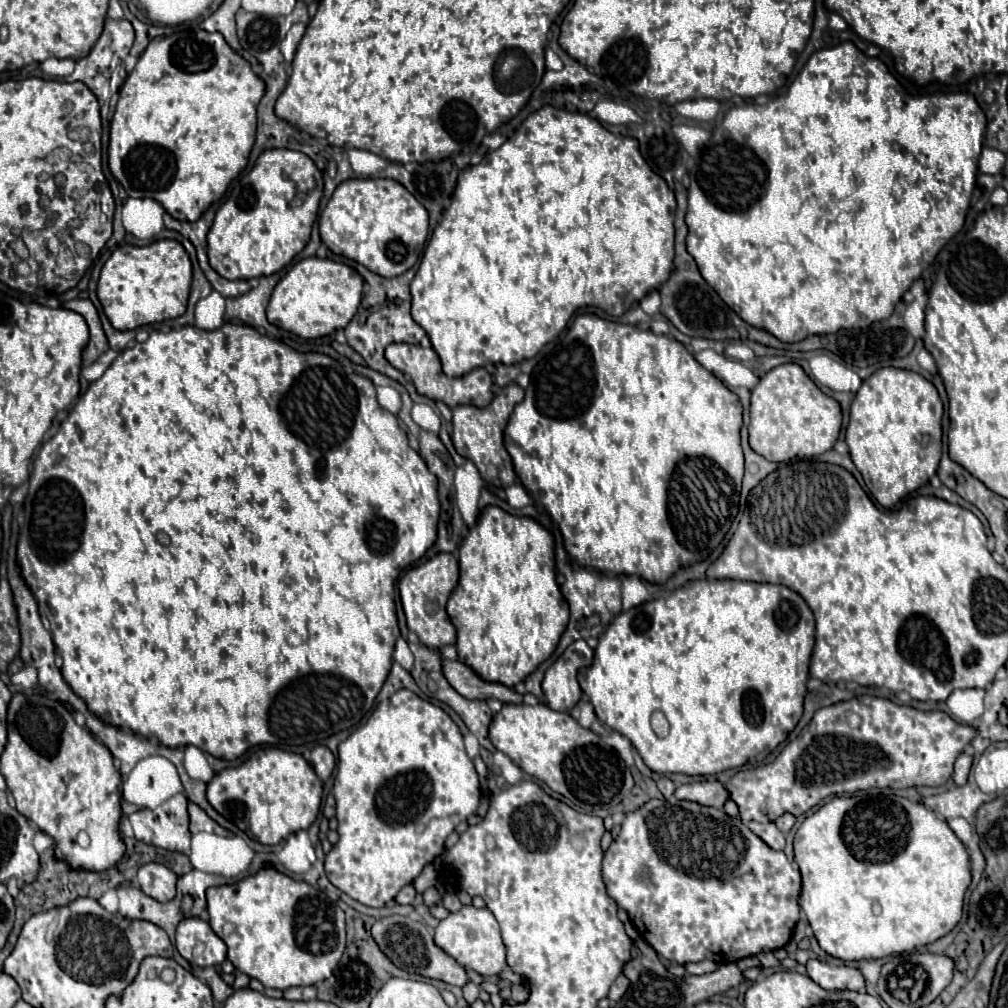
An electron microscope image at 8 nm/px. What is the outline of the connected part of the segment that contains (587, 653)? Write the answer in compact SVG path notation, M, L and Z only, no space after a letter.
M576 640L546 670L546 676L542 680L542 690L552 710L570 712L578 704L582 696L582 690L578 688L578 670L588 668L592 660L594 660L594 650L586 644L586 640Z

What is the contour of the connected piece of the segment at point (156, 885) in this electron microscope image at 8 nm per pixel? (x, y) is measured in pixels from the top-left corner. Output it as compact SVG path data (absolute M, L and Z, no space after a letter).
M144 864L138 870L138 880L142 892L158 902L170 902L176 896L176 880L178 876L166 868L164 864Z

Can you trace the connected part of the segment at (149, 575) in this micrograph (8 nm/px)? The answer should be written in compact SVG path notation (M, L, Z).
M224 324L224 328L218 328L212 332L202 330L198 326L183 326L171 329L169 332L153 330L144 342L138 342L134 348L126 348L120 352L120 356L110 364L104 376L90 384L86 394L78 400L76 410L68 416L68 420L62 422L60 432L48 444L44 442L40 452L36 454L34 464L32 464L32 474L28 480L28 496L26 496L26 506L32 512L30 512L26 530L18 540L18 566L22 572L22 580L26 580L26 586L30 588L30 592L34 592L42 618L50 622L52 640L62 656L62 676L70 684L70 688L86 702L92 714L96 714L104 724L114 724L116 728L132 730L134 734L144 736L144 738L156 738L168 748L192 744L216 758L236 760L250 746L258 746L258 744L270 744L276 748L316 744L334 732L344 732L358 726L368 716L390 672L394 644L396 644L396 638L400 636L394 603L398 576L406 566L410 566L412 562L418 562L436 540L440 502L436 500L436 508L430 506L430 500L432 500L430 496L436 496L436 486L438 486L436 476L428 470L422 456L410 448L406 432L400 428L398 418L392 412L386 412L378 404L372 382L354 372L346 372L344 366L340 366L330 356L316 354L316 352L300 354L292 350L290 346L276 342L244 324Z

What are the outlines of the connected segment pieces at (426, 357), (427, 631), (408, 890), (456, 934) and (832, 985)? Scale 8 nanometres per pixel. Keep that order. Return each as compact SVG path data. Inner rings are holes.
M390 344L386 348L386 360L398 368L400 372L408 372L416 392L422 396L428 396L434 402L444 402L450 408L458 406L458 404L474 404L478 408L486 408L486 404L492 402L492 376L486 372L486 368L476 368L470 374L466 374L464 378L454 378L450 380L442 368L440 368L440 358L432 348L422 348L422 346L414 346L414 344Z
M444 552L436 554L434 558L430 558L420 566L406 570L400 578L398 590L400 590L400 600L404 606L408 628L428 648L438 650L440 646L456 642L456 630L446 614L446 602L452 590L456 588L456 584L458 584L458 560L452 554L444 554Z
M412 884L404 887L396 896L395 901L400 905L410 905L416 897L416 891Z
M462 906L458 912L452 912L448 918L440 920L434 930L434 942L448 956L452 956L464 968L470 968L482 976L498 976L506 964L506 946L500 936L500 926L494 914L488 908Z
M808 960L806 974L824 990L864 990L864 976L856 968L828 966L820 960Z

